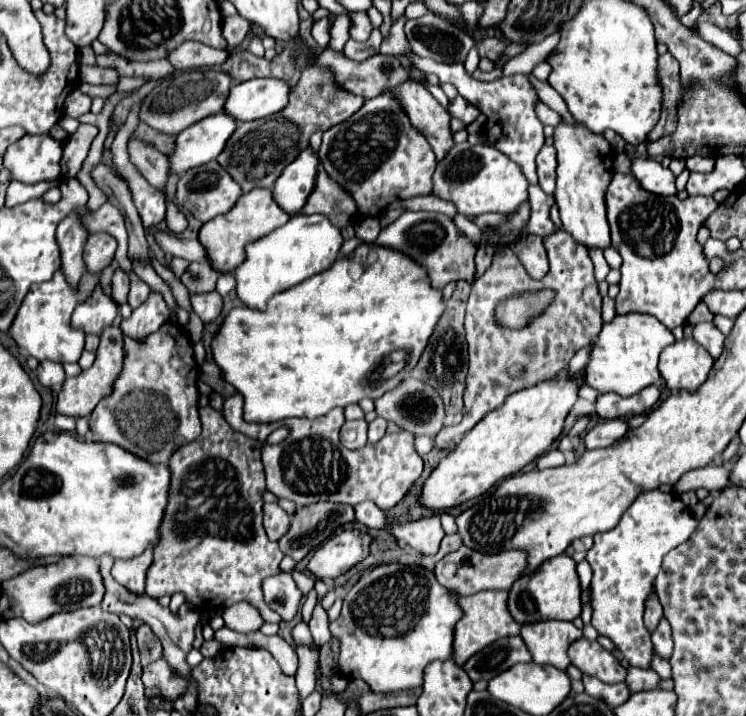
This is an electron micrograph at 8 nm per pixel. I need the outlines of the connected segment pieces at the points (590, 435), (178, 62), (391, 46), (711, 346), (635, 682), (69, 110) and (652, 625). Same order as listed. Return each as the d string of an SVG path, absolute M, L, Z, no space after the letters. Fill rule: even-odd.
M617 418L617 420L607 420L607 422L601 422L597 426L593 426L587 434L585 434L585 448L587 450L595 450L595 448L607 448L611 446L613 442L621 440L625 434L627 434L629 426L625 420Z
M183 42L167 54L167 60L177 70L189 70L189 68L223 64L227 60L227 52L225 50L215 50L215 48L205 46L201 42Z
M405 14L395 20L395 24L391 26L389 38L385 38L383 44L381 44L381 50L379 50L381 54L405 54L405 52L409 50L409 46L407 46L407 36L405 36L405 32L403 32L403 26L405 26L407 20L409 20L409 18L407 18Z
M697 324L697 326L693 328L693 338L695 338L713 358L719 358L719 354L723 352L725 336L715 328L715 324Z
M629 666L627 668L627 686L631 692L637 692L637 690L651 690L651 688L657 688L659 686L659 674L655 670L643 670L643 668L633 668Z
M73 90L69 96L67 96L67 104L69 106L63 106L63 112L69 116L69 118L79 118L83 114L89 112L91 108L91 98L87 94L83 94L81 90Z
M651 596L651 600L647 600L647 610L645 610L645 626L647 626L647 630L653 632L661 618L663 618L663 608L661 608L657 596Z

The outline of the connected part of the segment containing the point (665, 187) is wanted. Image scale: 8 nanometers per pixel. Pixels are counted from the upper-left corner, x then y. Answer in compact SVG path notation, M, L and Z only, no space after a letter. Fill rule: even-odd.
M651 158L633 160L631 174L651 194L659 194L659 196L677 194L677 190L675 190L675 174L669 168L663 168L659 162L651 160Z

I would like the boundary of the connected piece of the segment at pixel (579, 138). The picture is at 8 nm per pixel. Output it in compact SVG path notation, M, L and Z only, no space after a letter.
M561 120L555 126L557 150L557 190L555 202L561 212L563 228L583 246L611 246L609 224L605 212L605 192L613 178L613 148L603 134L593 134L585 124L567 124Z

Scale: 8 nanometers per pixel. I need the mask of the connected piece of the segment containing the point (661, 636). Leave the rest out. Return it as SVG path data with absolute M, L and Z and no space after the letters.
M665 618L661 620L659 628L653 632L653 646L655 646L655 652L661 658L665 658L665 660L671 658L671 654L673 654L673 638L671 638L671 626L669 626L669 622Z

